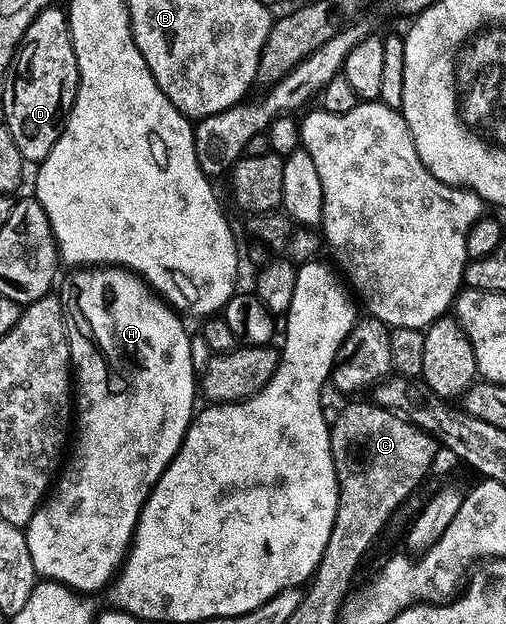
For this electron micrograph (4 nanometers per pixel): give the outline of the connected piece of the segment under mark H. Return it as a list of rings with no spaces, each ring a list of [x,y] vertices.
[[[82,267],[71,273],[74,274],[67,279],[66,286],[62,290],[60,289],[60,296],[66,312],[68,335],[70,336],[72,377],[76,382],[76,441],[78,437],[78,446],[75,449],[73,446],[68,464],[61,470],[48,500],[38,510],[32,523],[26,526],[25,533],[28,548],[35,563],[35,571],[39,578],[58,581],[61,585],[73,589],[75,593],[94,595],[90,593],[98,593],[101,589],[102,592],[109,590],[122,566],[126,563],[126,554],[130,552],[130,546],[134,543],[134,532],[138,529],[140,515],[144,511],[156,483],[160,483],[164,471],[176,459],[186,438],[186,433],[190,430],[190,425],[195,419],[194,400],[199,400],[200,397],[200,381],[196,376],[192,359],[192,347],[195,342],[190,338],[189,331],[186,330],[185,323],[187,324],[187,322],[175,310],[171,309],[165,300],[155,293],[137,273],[131,273],[129,269],[121,267]]]

